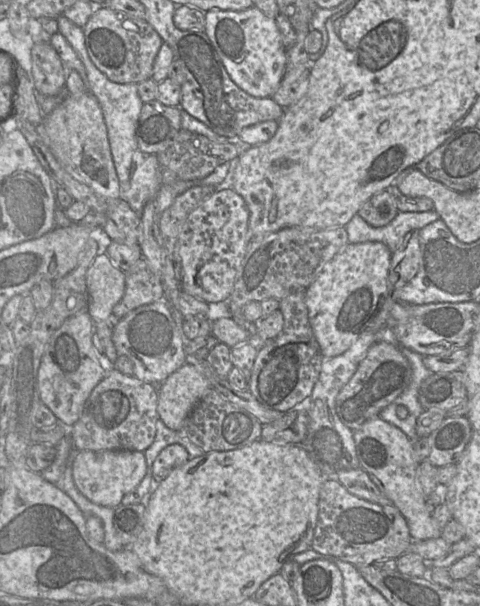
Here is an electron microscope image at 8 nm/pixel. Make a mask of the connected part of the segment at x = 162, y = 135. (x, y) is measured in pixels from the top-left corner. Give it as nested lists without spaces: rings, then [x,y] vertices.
[[[157,100],[144,103],[135,128],[138,149],[147,154],[164,151],[182,129],[181,111]]]

